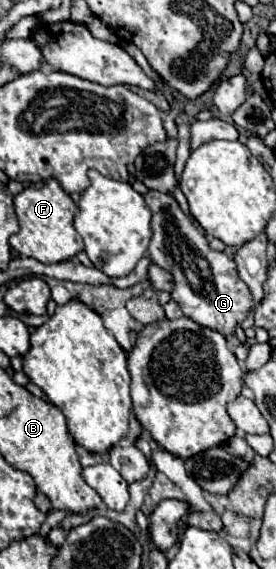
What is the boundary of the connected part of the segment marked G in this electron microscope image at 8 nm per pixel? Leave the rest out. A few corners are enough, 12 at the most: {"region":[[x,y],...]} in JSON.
{"region":[[147,191],[149,255],[199,325],[251,309],[233,259],[209,249],[171,193]]}

